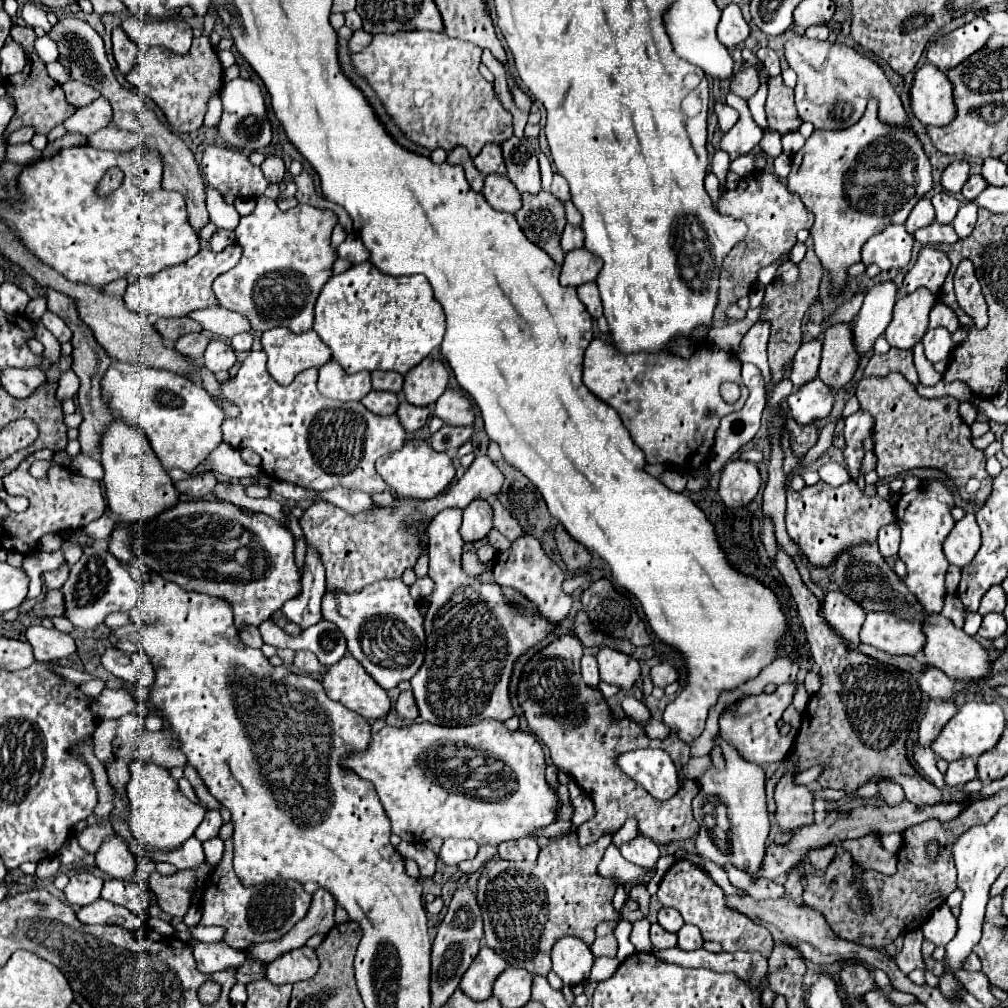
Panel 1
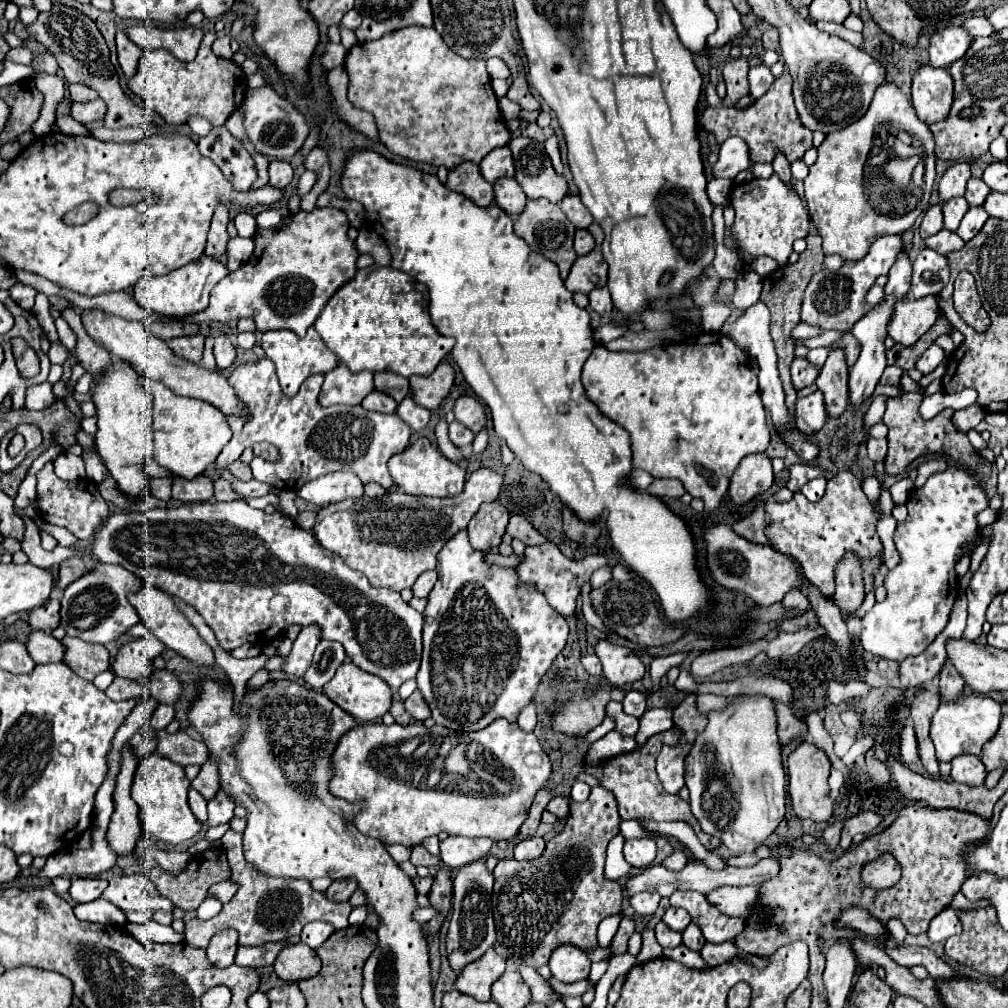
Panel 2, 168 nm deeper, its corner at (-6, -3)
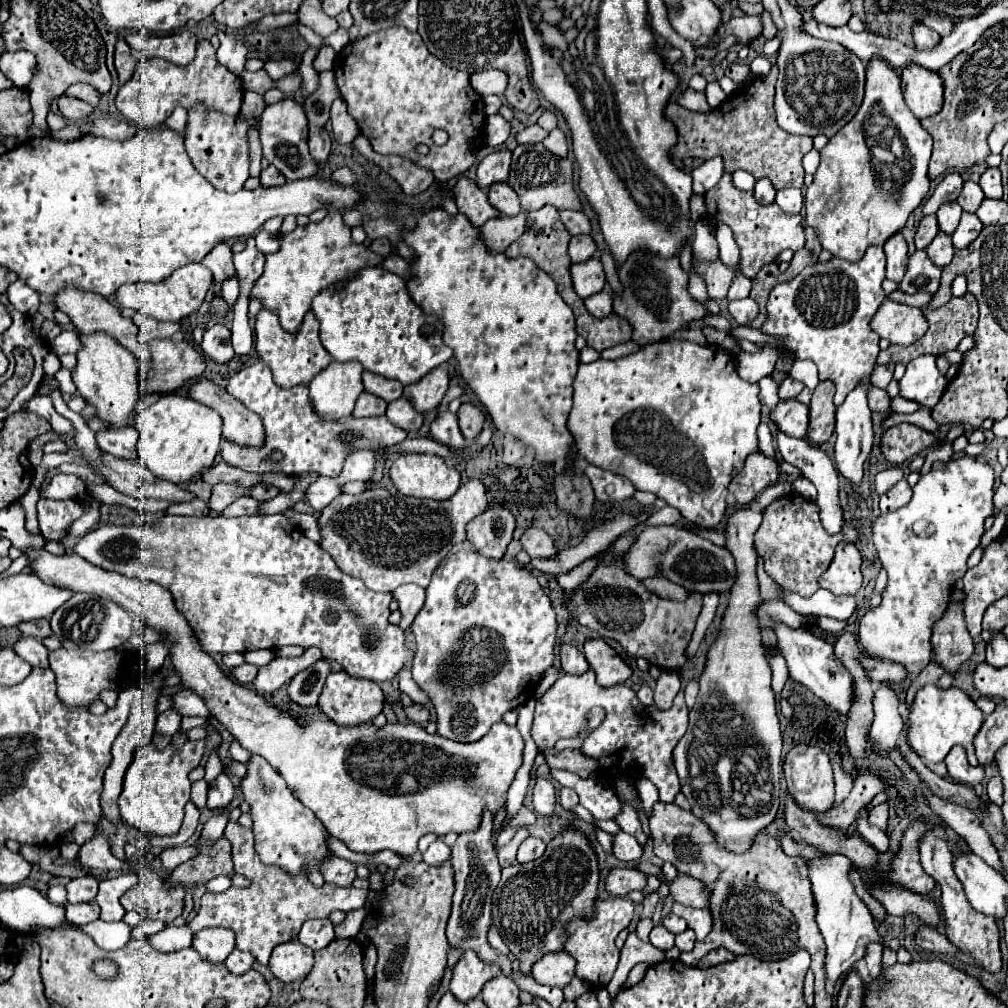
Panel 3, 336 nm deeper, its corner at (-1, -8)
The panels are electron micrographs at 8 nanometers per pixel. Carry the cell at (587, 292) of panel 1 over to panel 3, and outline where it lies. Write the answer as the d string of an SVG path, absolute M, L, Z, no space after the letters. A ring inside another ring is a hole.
M599 292L599 294L593 294L585 300L585 306L587 310L597 316L597 318L605 318L613 312L613 306L611 306L611 296L607 292Z

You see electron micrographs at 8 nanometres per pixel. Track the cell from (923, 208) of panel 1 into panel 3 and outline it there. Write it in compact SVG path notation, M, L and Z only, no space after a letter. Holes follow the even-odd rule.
M933 214L931 216L925 216L921 220L917 232L915 232L915 246L917 246L917 250L925 250L931 244L931 240L935 238L937 232L939 232L937 216L933 216Z

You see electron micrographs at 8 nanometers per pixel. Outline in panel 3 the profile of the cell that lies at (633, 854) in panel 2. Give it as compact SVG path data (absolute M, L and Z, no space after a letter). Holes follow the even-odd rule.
M617 832L617 834L613 834L613 856L619 858L621 862L635 864L641 860L643 848L639 846L639 842L633 836L629 836L625 832Z

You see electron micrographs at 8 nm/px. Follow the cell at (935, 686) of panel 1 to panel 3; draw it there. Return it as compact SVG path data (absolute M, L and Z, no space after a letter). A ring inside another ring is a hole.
M859 656L859 664L863 664L863 670L867 672L867 678L871 682L881 682L881 684L901 684L907 678L907 672L901 664L889 662L889 660L873 660L869 656Z

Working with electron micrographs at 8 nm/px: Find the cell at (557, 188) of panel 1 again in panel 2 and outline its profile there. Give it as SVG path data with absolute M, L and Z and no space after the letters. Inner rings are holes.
M570 193L564 197L564 201L560 201L562 211L568 215L568 219L574 223L574 227L578 229L586 229L592 223L592 215L588 213L588 209L582 205L580 197Z

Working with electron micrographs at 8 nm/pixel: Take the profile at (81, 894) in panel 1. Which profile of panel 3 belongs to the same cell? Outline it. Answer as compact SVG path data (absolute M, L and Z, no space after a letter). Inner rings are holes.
M83 876L83 878L75 878L69 880L67 888L67 902L71 904L79 904L79 902L93 902L97 896L97 878L93 876Z

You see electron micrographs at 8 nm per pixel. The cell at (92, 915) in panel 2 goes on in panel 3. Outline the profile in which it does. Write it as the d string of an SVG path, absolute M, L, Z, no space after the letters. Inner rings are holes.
M87 902L87 904L65 904L65 912L67 912L67 920L83 926L89 924L93 920L99 918L99 906L95 902Z

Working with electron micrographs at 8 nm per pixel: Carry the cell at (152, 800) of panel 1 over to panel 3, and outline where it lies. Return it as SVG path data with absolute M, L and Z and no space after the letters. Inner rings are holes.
M187 740L181 748L169 744L163 750L157 750L153 744L139 746L133 754L133 762L127 768L127 774L123 778L123 792L117 800L121 818L133 828L155 836L173 836L175 832L179 832L183 822L183 808L189 802L191 790L187 774L199 766L203 754L203 740Z

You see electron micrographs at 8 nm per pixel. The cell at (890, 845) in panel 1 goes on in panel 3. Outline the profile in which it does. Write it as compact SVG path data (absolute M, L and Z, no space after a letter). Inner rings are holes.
M821 854L817 858L807 860L807 864L809 864L809 880L811 880L815 908L817 908L815 920L827 946L825 972L827 972L829 984L833 986L839 980L839 976L845 974L853 966L853 962L865 956L867 944L883 942L883 940L877 934L869 908L855 894L855 886L849 880L849 872L853 870L851 860L841 854Z

